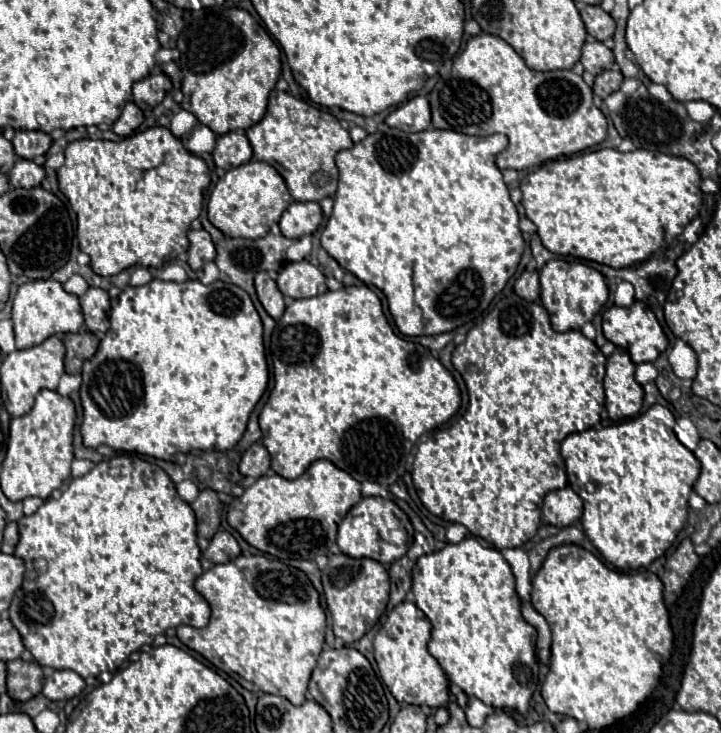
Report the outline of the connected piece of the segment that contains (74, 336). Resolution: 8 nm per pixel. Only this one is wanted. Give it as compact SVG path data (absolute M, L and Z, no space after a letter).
M66 333L62 335L62 343L66 347L66 373L80 373L84 361L96 353L100 339L92 333Z

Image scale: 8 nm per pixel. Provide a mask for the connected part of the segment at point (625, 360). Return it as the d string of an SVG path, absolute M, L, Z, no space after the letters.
M616 349L606 361L606 411L612 421L634 417L642 407L644 391L634 379L634 363L626 349Z

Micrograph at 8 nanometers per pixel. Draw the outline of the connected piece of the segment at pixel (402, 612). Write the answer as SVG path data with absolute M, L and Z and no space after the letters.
M410 601L398 603L388 613L386 623L374 637L374 659L378 663L384 685L390 689L398 703L428 705L438 709L448 703L448 679L440 669L438 661L428 653L428 643L432 639L432 625L426 615Z

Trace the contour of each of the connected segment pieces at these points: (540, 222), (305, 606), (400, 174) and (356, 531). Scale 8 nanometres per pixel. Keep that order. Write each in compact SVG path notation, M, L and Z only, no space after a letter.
M598 149L566 159L546 161L520 181L520 191L526 217L538 227L542 245L548 251L622 269L648 259L662 245L670 245L684 227L698 217L702 207L700 181L702 177L696 165L684 157L648 149L636 149L630 153Z
M240 555L234 561L214 565L210 571L202 573L194 583L194 589L208 601L212 609L210 623L202 629L180 625L176 629L178 639L186 647L208 659L214 667L236 679L245 689L253 693L280 695L286 697L292 705L302 705L306 701L306 689L312 669L316 667L324 645L326 627L326 615L320 609L320 599L310 579L302 571L280 563L278 559L266 555Z
M382 125L382 133L368 135L364 141L356 143L352 149L344 149L336 155L336 165L340 171L338 179L338 191L334 197L334 211L322 231L322 247L328 251L330 257L338 261L338 265L356 275L366 285L378 287L386 301L388 309L392 313L392 319L402 335L416 337L416 335L438 335L454 331L468 323L478 323L492 303L492 299L504 289L508 279L514 275L518 261L524 251L524 239L518 229L518 211L508 195L508 187L502 181L502 173L496 167L494 159L500 151L504 151L508 145L506 135L490 135L490 137L470 137L456 131L440 131L440 129L426 129L420 133L404 133L398 129L390 129Z
M364 497L358 505L354 505L346 517L340 523L338 529L338 547L344 555L354 559L374 559L382 565L390 565L392 561L398 561L412 543L412 527L406 519L406 515L396 507L396 503L390 503L390 499L382 497Z

